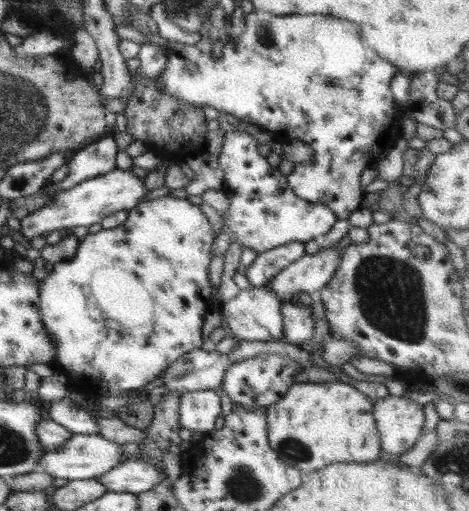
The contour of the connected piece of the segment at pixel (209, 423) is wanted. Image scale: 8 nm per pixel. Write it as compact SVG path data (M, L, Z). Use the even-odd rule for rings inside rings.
M199 389L180 394L179 402L179 425L183 429L189 429L191 432L200 431L202 433L212 432L215 428L215 422L224 415L220 395L214 389Z

